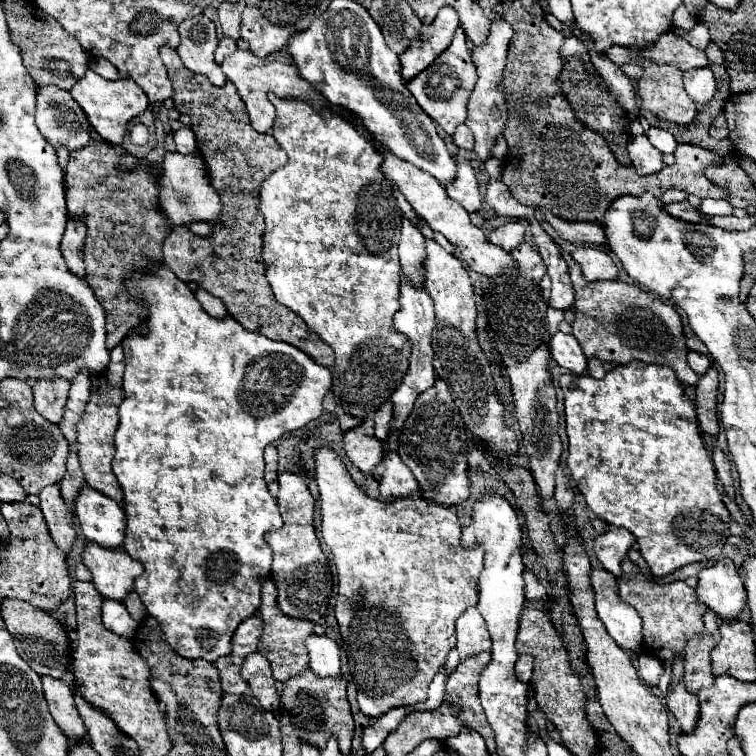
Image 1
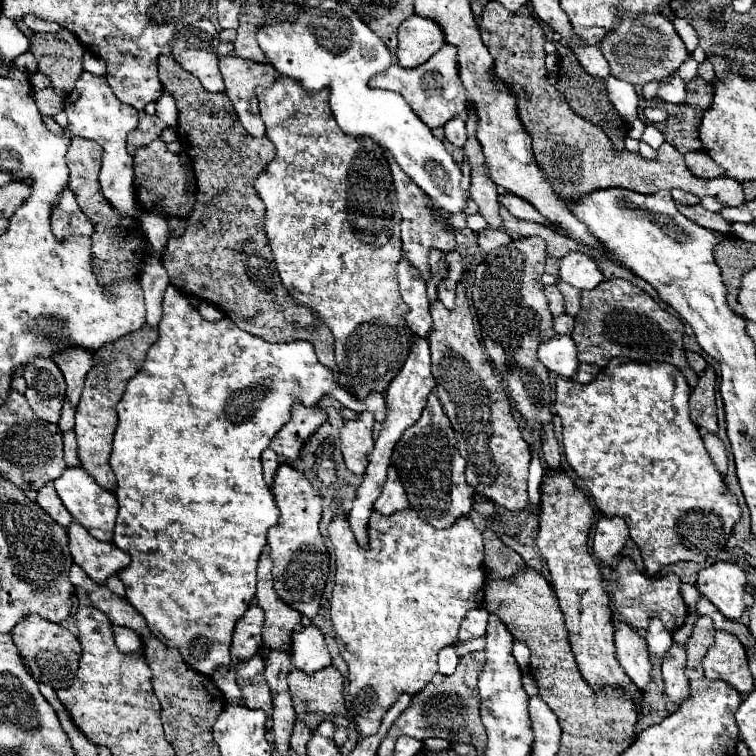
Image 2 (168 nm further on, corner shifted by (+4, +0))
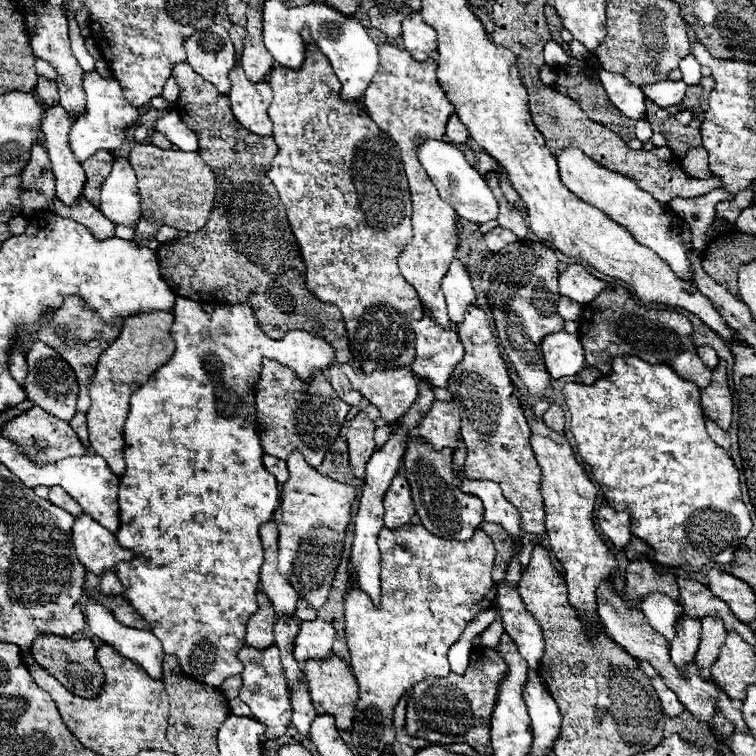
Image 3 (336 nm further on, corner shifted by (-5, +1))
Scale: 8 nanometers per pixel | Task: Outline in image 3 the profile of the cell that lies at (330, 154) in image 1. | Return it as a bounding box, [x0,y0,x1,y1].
[268,28,424,374]

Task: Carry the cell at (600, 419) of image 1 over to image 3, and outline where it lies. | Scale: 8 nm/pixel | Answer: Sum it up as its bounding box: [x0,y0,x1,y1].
[564,356,752,572]

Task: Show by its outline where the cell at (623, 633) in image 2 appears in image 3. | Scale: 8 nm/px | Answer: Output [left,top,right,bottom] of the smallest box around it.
[636,660,684,716]

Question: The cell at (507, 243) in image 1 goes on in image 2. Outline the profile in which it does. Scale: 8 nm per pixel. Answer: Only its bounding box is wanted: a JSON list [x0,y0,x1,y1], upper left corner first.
[477,229,511,253]

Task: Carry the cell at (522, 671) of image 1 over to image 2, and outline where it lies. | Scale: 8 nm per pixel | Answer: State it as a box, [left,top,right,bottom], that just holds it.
[513,641,529,669]

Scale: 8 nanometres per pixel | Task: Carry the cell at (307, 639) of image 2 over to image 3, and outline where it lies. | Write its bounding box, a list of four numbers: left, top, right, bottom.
[294,618,336,662]

